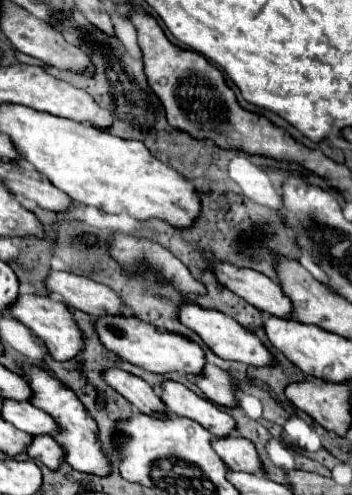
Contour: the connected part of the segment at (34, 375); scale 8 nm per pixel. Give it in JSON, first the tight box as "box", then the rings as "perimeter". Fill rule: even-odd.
{"box":[25,365,111,477],"perimeter":[[[25,365],[25,377],[29,379],[29,385],[33,389],[33,399],[31,403],[39,409],[43,409],[45,413],[49,413],[57,423],[61,423],[61,433],[55,435],[55,439],[59,441],[59,445],[65,449],[67,453],[67,463],[75,469],[75,471],[83,471],[89,475],[99,475],[99,477],[107,477],[111,473],[111,463],[107,457],[107,451],[103,449],[101,441],[99,441],[99,429],[95,419],[91,419],[91,415],[85,411],[83,403],[75,397],[75,393],[71,389],[67,389],[59,379],[51,377],[47,371],[33,367],[33,365]]]}

